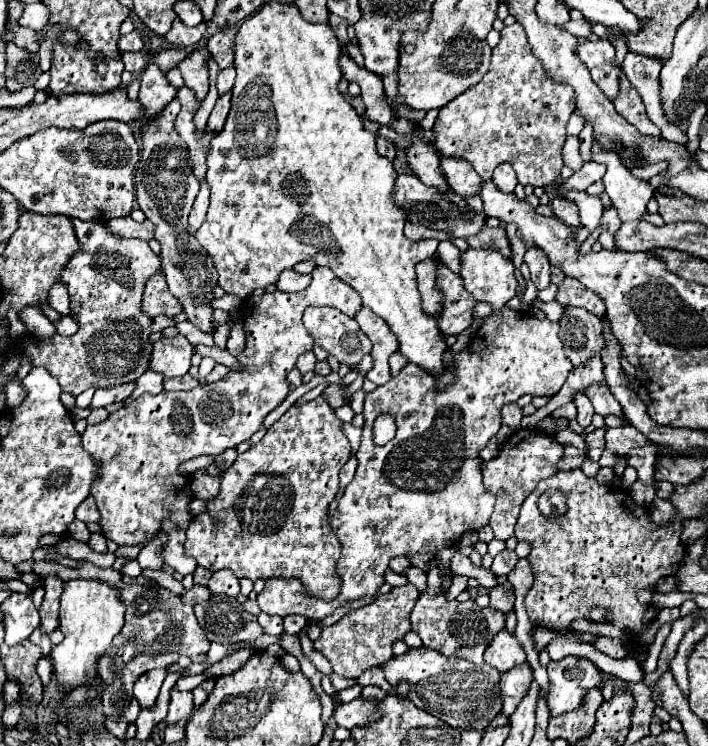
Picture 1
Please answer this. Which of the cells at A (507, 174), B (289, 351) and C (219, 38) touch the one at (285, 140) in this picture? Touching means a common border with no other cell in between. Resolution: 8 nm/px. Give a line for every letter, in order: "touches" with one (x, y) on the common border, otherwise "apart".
A: apart
B: touches (343, 281)
C: touches (234, 46)

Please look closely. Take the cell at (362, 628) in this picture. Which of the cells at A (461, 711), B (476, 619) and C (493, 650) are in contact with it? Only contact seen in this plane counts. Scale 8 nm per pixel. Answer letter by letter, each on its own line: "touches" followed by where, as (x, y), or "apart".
A: touches (386, 661)
B: touches (411, 611)
C: apart

